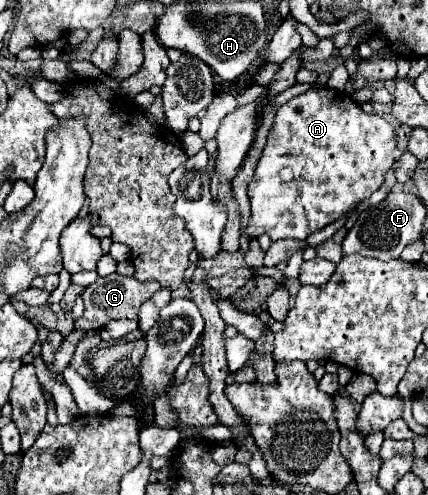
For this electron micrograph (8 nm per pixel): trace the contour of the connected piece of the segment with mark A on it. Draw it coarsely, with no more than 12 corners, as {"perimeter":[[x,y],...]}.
{"perimeter":[[344,90],[278,108],[248,236],[306,240],[370,198],[394,128]]}

